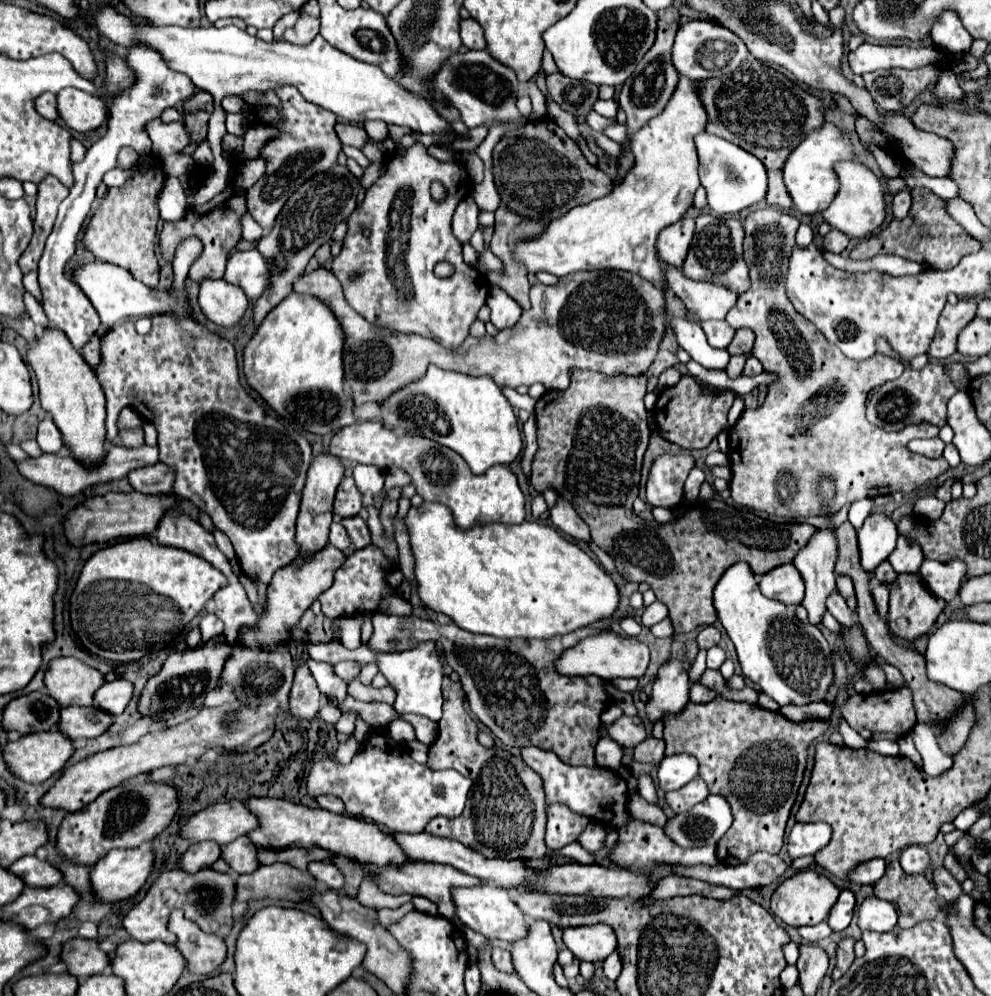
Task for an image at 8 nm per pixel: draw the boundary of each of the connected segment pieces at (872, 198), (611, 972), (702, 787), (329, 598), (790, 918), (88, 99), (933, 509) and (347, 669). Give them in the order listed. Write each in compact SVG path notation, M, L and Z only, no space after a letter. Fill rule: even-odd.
M837 162L833 166L837 178L839 178L839 190L833 198L833 202L829 204L829 208L823 212L825 222L829 222L833 228L845 232L849 238L855 240L865 240L867 236L871 236L885 218L885 192L883 192L883 182L881 178L877 178L867 166L863 166L861 162Z
M613 952L605 962L603 962L603 970L605 970L605 976L609 980L617 980L619 974L621 974L621 960L619 960L619 954Z
M697 776L697 778L695 778L693 782L689 782L687 786L669 792L665 798L667 798L667 804L671 806L671 810L673 810L675 814L679 814L679 812L691 810L695 804L699 804L699 802L705 800L707 796L709 796L707 784L703 782L703 778Z
M369 546L363 550L353 552L345 564L335 572L333 586L325 590L319 596L321 610L327 618L341 618L347 614L367 614L375 610L387 610L387 614L397 614L397 616L411 616L411 604L405 602L393 588L387 586L385 574L391 570L391 562L385 558L385 554L377 546Z
M799 870L797 874L793 874L791 878L787 878L785 882L779 884L779 888L775 890L775 894L771 898L771 912L781 922L785 922L787 926L793 926L793 928L815 926L829 916L829 910L837 902L839 892L841 890L823 874L819 874L815 870Z
M65 88L57 94L59 102L59 116L63 122L77 132L89 132L99 128L109 118L109 108L103 98L75 90Z
M925 496L925 498L919 498L919 500L915 502L915 514L917 514L919 518L939 520L945 505L943 501L937 500L935 496Z
M351 660L339 662L339 664L335 664L333 668L335 668L335 674L337 674L337 676L341 676L345 682L351 682L351 680L353 680L353 678L357 678L357 676L359 676L359 672L361 672L361 664L351 662Z

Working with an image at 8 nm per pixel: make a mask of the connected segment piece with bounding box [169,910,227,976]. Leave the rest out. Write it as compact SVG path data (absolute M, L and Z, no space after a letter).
M181 910L171 912L169 930L177 936L173 946L187 960L187 972L211 976L223 964L227 954L223 938L203 932L195 922L183 918Z

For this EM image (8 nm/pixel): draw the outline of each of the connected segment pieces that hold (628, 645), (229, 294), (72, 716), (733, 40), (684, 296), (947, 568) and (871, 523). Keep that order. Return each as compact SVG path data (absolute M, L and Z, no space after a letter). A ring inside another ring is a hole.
M601 632L597 636L583 638L573 648L567 648L561 652L561 656L553 662L555 670L565 676L577 676L577 674L593 674L601 680L613 680L613 678L641 678L649 664L649 648L635 640L625 638L615 632ZM601 670L601 672L593 672Z
M207 280L199 290L199 306L207 320L217 326L231 328L239 324L249 308L245 292L225 280Z
M67 706L67 708L61 708L57 730L63 732L69 740L97 738L109 728L109 724L111 724L111 716L101 710Z
M691 20L681 24L677 30L671 62L679 72L679 76L687 76L691 80L707 80L713 76L735 72L739 64L747 60L747 56L749 56L747 46L731 30L721 28L711 20Z
M667 266L665 276L669 288L685 302L687 308L693 308L701 320L725 320L727 312L735 306L737 294L729 292L711 282L697 282L683 274L681 268Z
M923 560L919 572L921 572L927 588L935 596L939 596L947 602L951 602L957 596L961 582L967 578L967 574L965 574L967 570L965 570L963 560L951 560L945 564L935 562L935 560Z
M883 512L871 514L861 530L859 536L859 550L861 550L861 564L865 570L875 570L879 562L883 562L895 548L897 542L897 524Z

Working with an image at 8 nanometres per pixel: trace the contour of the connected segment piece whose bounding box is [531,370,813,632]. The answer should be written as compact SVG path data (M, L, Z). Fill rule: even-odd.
M575 370L571 372L571 386L565 392L543 394L535 408L539 450L533 460L531 484L537 492L553 488L571 502L583 522L591 528L593 542L615 560L617 572L629 582L647 582L657 600L669 608L675 632L691 632L697 626L711 626L715 622L713 588L729 566L747 562L753 574L761 576L781 564L793 562L793 556L809 542L809 536L813 536L813 526L785 524L777 528L775 522L759 518L753 512L741 512L723 500L693 508L683 518L663 526L641 520L629 504L629 484L639 484L639 470L635 468L641 468L649 444L647 410L643 406L645 386L645 376L601 376L597 372Z

